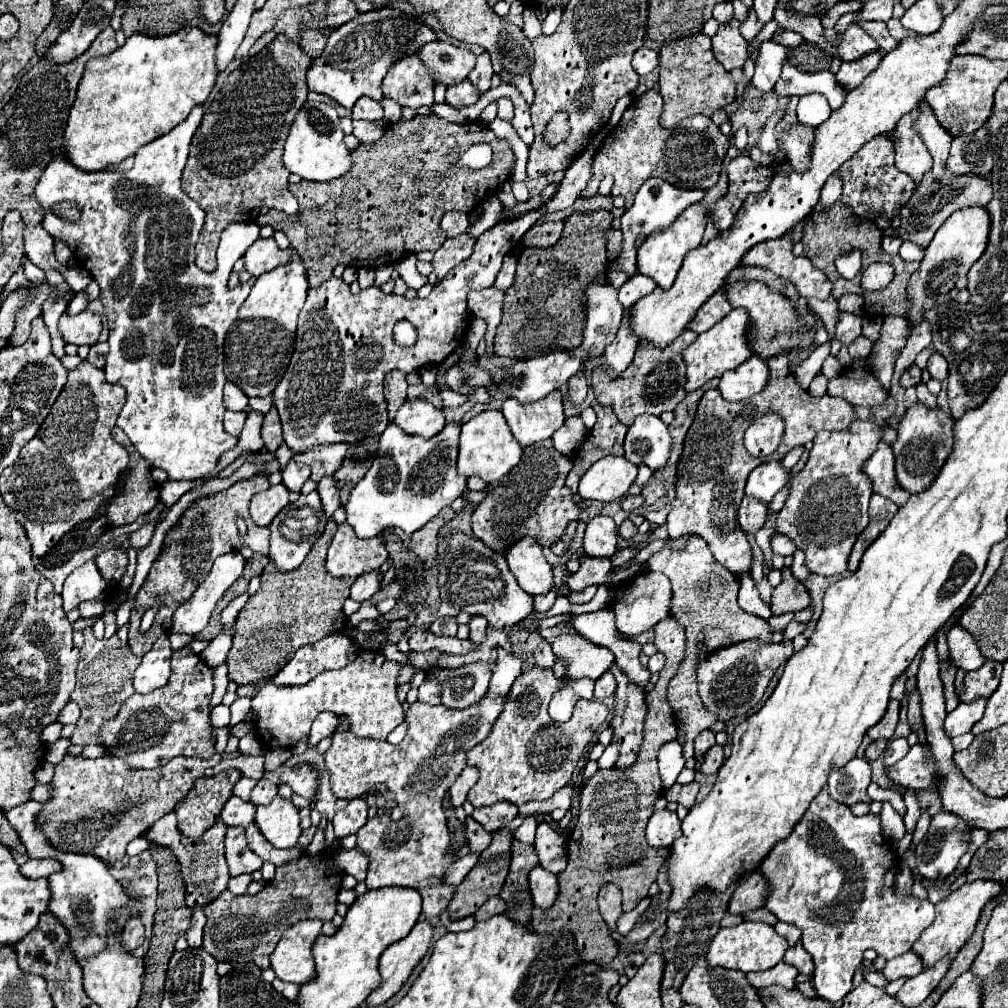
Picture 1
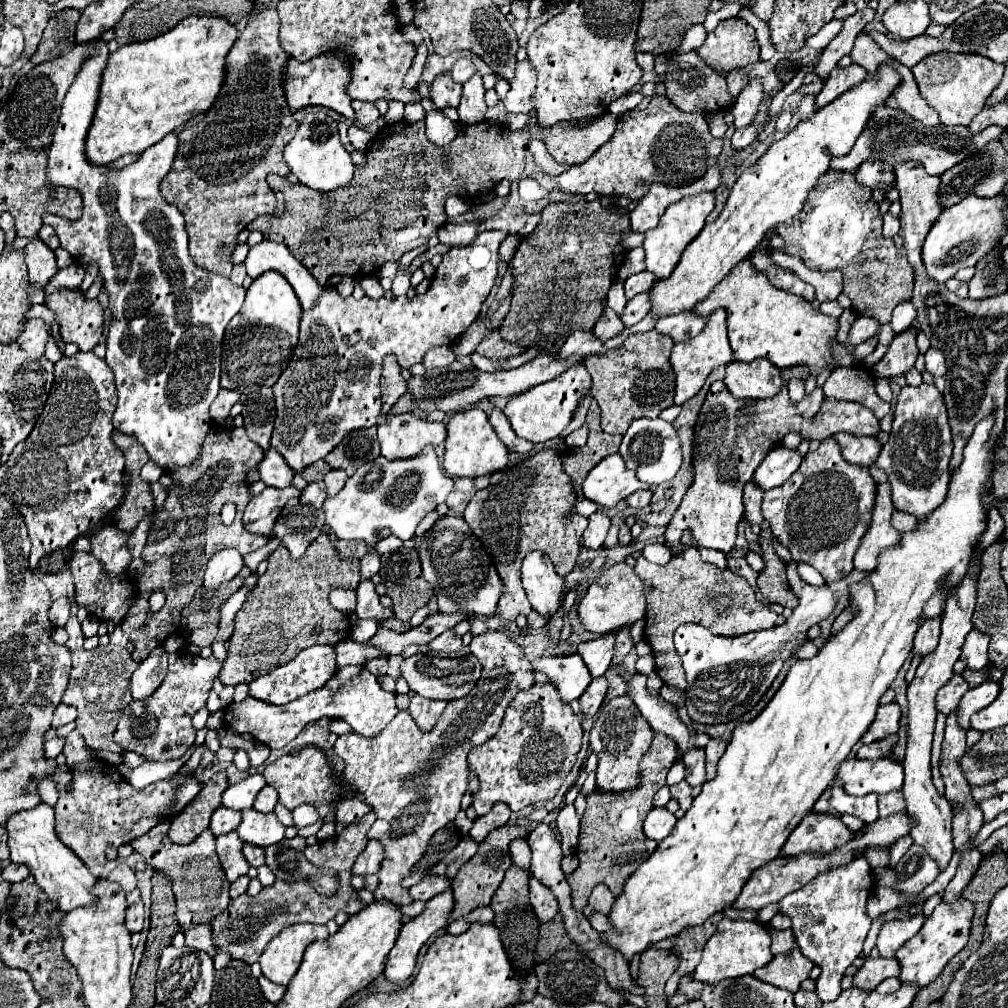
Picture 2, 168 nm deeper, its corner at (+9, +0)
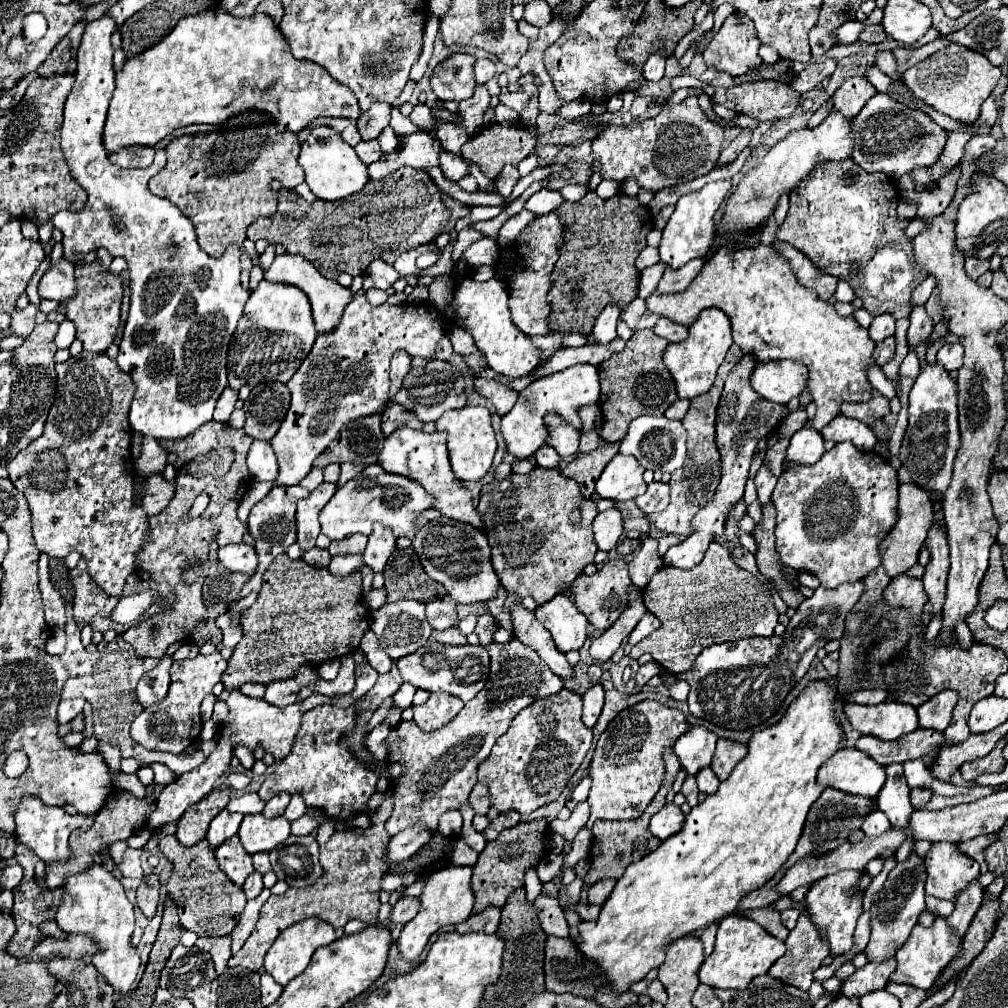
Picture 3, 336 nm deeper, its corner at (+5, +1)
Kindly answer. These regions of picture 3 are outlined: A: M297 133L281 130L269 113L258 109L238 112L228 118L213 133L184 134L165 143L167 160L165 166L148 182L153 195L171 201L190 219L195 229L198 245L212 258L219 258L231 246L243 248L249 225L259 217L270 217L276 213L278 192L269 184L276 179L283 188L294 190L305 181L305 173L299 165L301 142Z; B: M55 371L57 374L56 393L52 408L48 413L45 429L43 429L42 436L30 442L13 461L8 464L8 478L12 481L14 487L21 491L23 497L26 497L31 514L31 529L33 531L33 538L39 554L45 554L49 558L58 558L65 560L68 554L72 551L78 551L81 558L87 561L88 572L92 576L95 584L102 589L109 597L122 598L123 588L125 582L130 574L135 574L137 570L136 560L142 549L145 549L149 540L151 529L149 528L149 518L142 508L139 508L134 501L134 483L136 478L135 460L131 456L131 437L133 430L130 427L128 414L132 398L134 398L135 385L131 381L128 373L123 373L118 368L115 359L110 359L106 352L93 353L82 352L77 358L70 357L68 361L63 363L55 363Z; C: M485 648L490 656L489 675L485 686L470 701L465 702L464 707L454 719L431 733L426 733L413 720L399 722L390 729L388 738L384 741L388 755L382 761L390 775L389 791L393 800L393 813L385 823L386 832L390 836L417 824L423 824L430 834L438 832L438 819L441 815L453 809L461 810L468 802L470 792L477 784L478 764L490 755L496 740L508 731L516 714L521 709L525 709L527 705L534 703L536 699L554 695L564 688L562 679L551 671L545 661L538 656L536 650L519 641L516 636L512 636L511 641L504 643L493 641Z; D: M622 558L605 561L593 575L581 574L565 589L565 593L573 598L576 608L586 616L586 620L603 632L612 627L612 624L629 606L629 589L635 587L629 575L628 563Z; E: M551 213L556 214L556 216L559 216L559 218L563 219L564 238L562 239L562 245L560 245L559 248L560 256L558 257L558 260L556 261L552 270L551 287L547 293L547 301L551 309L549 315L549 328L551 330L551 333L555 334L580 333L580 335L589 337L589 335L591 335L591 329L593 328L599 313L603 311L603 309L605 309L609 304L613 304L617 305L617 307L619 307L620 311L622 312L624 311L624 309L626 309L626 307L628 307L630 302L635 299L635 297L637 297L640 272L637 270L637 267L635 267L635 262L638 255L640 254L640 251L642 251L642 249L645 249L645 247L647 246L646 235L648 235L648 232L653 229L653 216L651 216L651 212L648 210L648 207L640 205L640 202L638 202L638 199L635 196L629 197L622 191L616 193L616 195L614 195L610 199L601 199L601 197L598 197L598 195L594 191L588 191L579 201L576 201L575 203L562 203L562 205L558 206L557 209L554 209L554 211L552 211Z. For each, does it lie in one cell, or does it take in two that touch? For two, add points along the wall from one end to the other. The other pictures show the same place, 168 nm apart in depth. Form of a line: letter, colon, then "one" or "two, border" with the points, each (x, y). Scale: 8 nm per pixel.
A: one
B: one
C: one
D: one
E: one

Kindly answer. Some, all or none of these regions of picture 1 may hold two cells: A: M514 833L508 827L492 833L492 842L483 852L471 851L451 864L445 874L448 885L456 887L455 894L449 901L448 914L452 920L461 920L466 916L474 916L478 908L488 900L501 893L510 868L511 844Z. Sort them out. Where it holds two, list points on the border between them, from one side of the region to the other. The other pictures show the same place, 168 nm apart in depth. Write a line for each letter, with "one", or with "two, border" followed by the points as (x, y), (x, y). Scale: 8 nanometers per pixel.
A: two, border (480, 853), (474, 866), (456, 887)

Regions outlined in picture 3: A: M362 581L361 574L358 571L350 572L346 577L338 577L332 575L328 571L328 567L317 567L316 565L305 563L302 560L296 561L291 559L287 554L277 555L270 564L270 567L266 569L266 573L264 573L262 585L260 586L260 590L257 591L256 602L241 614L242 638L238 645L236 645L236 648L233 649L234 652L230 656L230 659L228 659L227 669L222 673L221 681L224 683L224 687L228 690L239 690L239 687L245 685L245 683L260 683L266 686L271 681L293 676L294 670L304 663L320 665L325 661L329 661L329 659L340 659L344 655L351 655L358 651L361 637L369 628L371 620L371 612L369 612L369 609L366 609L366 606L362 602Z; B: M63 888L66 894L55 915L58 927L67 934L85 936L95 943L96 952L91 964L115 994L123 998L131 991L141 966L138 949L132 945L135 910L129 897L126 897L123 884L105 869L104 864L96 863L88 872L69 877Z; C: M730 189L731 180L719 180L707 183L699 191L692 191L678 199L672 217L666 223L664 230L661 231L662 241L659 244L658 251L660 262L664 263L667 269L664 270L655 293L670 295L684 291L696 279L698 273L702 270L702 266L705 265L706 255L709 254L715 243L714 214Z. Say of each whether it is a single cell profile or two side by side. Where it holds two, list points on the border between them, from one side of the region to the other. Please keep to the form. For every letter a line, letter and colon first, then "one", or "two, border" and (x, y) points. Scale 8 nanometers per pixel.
A: one
B: one
C: two, border (704, 258), (693, 258), (674, 269), (669, 266), (667, 267)

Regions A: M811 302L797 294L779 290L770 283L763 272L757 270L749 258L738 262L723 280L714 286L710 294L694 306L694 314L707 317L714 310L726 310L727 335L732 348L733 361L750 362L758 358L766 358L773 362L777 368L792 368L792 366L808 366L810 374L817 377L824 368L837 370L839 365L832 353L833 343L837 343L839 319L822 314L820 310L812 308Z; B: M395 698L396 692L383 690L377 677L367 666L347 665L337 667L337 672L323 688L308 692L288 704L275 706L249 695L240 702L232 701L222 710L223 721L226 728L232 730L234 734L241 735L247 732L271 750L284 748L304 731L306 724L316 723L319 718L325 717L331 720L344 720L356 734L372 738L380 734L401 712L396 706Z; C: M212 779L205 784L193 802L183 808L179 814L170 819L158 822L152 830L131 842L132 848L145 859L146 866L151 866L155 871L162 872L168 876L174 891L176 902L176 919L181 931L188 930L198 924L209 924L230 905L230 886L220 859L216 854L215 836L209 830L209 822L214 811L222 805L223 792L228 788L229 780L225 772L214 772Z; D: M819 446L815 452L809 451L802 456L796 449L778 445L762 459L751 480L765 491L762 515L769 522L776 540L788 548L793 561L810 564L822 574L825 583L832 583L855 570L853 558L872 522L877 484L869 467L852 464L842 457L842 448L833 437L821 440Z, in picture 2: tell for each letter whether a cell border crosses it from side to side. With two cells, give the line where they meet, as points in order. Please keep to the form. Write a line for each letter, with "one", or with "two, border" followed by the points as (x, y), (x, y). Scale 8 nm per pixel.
A: one
B: one
C: two, border (170, 819), (167, 835), (176, 843), (188, 843), (201, 831), (208, 829)
D: two, border (805, 456), (789, 478), (776, 487), (764, 490)

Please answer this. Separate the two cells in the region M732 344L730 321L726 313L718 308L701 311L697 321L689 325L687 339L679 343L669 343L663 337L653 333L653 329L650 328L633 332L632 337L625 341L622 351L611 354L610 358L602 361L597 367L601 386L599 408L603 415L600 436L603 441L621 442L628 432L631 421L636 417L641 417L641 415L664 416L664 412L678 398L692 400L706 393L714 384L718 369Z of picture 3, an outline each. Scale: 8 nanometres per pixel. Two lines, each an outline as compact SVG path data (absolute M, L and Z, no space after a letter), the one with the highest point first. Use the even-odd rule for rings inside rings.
M718 308L704 309L697 321L689 325L687 339L679 343L669 343L663 360L676 385L679 399L692 400L703 395L716 378L718 369L733 344L733 335L728 316Z
M641 329L625 341L622 351L611 354L597 367L601 386L599 408L603 415L600 436L603 441L621 442L633 419L641 415L664 416L668 407L677 401L674 379L663 360L668 344L669 341L653 333L653 329Z

